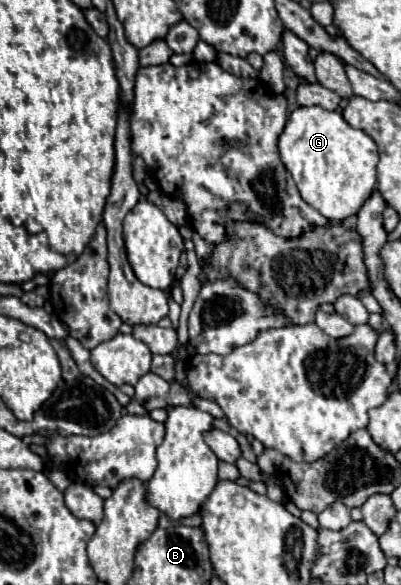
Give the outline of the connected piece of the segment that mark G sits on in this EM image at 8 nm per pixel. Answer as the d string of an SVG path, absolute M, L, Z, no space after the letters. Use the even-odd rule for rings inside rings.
M298 107L278 141L282 163L290 171L302 199L330 221L344 221L356 215L376 189L378 149L376 143L358 129L352 129L342 113L322 107Z

